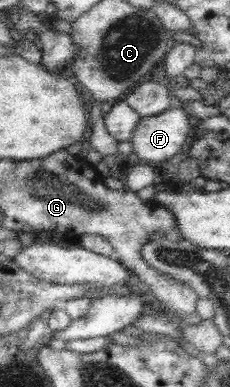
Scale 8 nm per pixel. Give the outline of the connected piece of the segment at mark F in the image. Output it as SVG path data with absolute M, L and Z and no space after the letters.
M175 105L157 113L157 115L141 117L135 126L132 138L129 140L133 148L132 153L139 159L147 161L147 164L172 162L178 155L181 155L181 148L192 132L191 125L191 118L187 117L185 112Z

